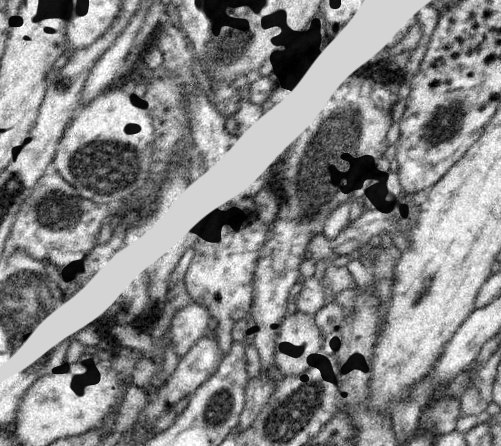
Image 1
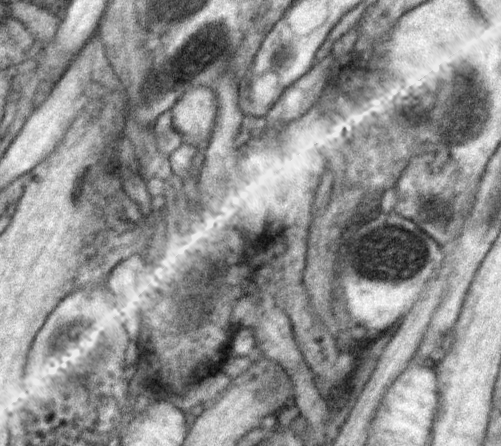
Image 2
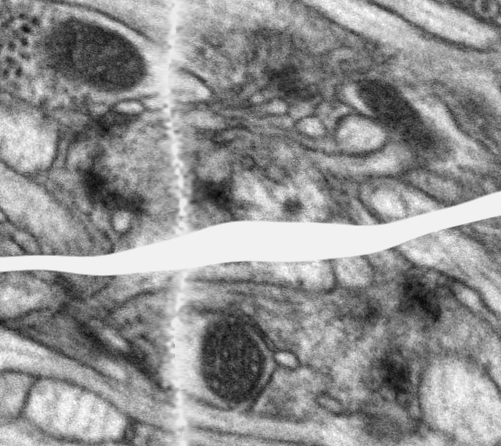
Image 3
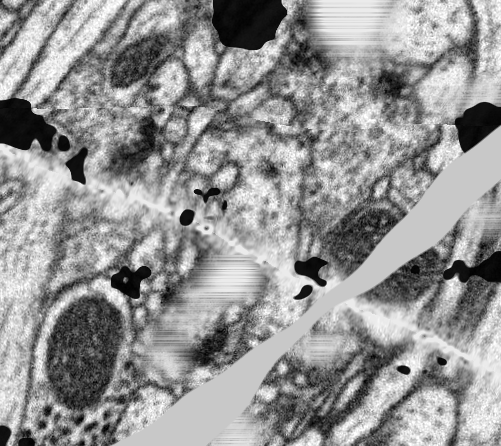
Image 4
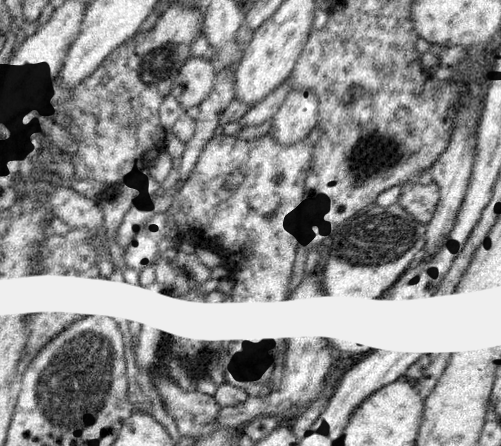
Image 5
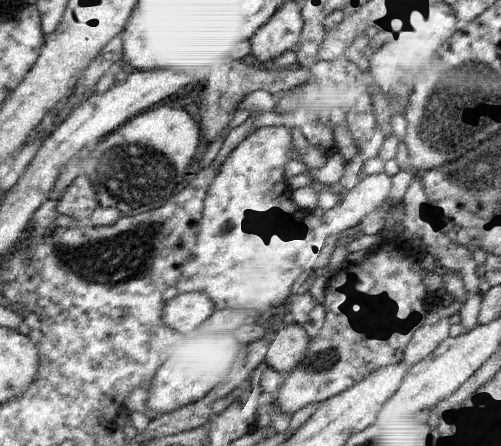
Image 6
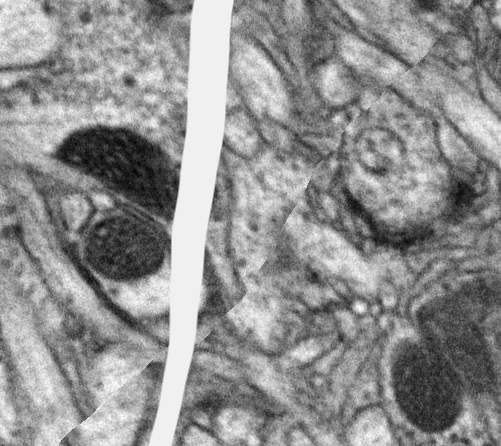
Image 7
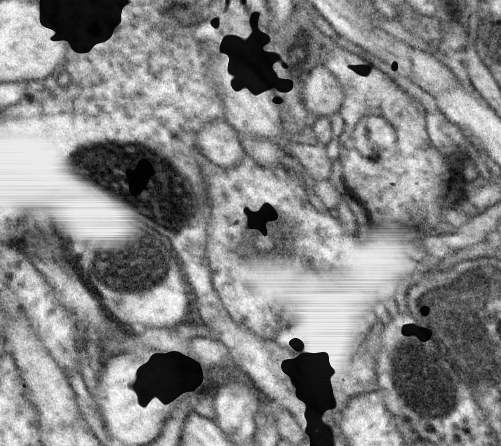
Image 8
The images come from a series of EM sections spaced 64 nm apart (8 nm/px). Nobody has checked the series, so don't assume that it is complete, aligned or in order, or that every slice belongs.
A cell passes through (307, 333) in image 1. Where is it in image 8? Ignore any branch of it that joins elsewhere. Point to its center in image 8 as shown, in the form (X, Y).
(323, 94)

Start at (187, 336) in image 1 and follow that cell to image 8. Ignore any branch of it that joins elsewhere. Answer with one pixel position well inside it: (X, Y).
(219, 143)

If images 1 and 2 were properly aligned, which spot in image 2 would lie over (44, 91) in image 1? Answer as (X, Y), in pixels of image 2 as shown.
(457, 324)

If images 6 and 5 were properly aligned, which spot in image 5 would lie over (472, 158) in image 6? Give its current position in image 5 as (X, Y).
(53, 338)

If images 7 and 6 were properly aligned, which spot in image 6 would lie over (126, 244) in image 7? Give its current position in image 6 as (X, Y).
(138, 176)

